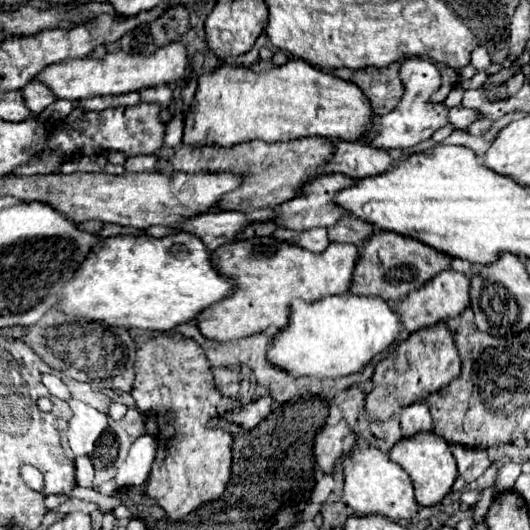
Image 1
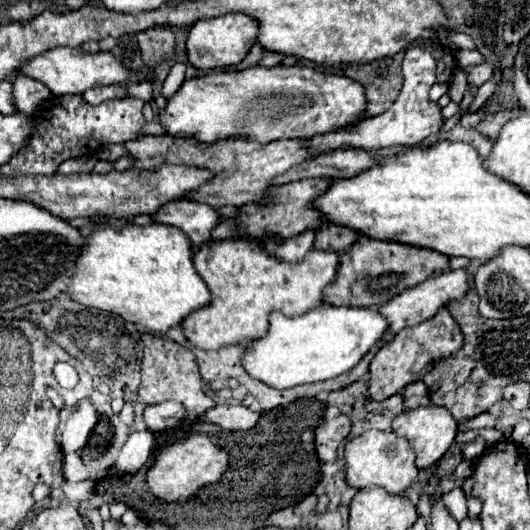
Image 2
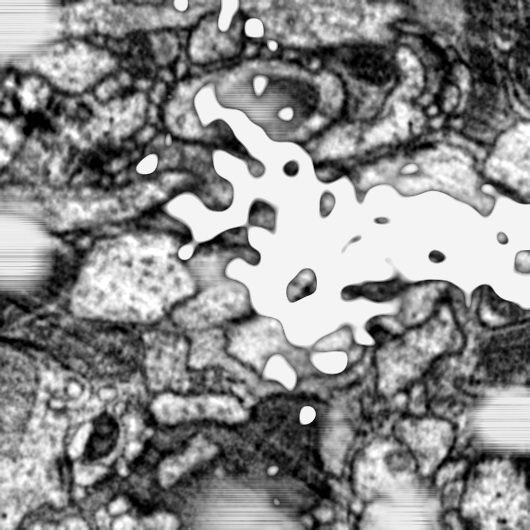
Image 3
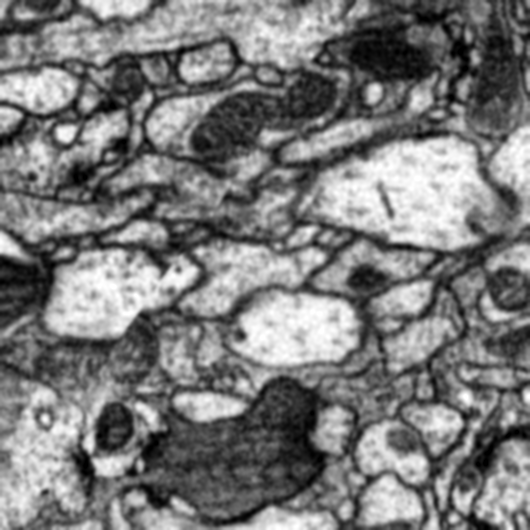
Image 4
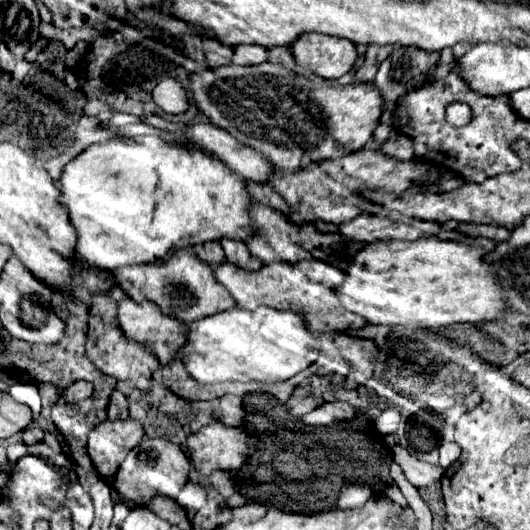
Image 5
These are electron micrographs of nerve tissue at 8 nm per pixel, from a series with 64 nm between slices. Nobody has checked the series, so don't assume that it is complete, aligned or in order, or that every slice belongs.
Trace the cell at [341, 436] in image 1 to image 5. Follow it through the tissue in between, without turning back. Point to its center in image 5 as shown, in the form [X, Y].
[216, 448]

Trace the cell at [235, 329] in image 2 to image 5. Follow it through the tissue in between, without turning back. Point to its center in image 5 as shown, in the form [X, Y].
[304, 290]

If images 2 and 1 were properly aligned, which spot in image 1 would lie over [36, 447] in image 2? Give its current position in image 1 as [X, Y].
[47, 457]

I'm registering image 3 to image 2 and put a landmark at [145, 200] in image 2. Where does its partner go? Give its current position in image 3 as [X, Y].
[152, 204]

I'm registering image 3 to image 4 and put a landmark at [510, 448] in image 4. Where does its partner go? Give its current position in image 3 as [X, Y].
[494, 461]

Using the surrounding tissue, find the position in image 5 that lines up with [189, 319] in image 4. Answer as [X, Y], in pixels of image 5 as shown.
[345, 335]

